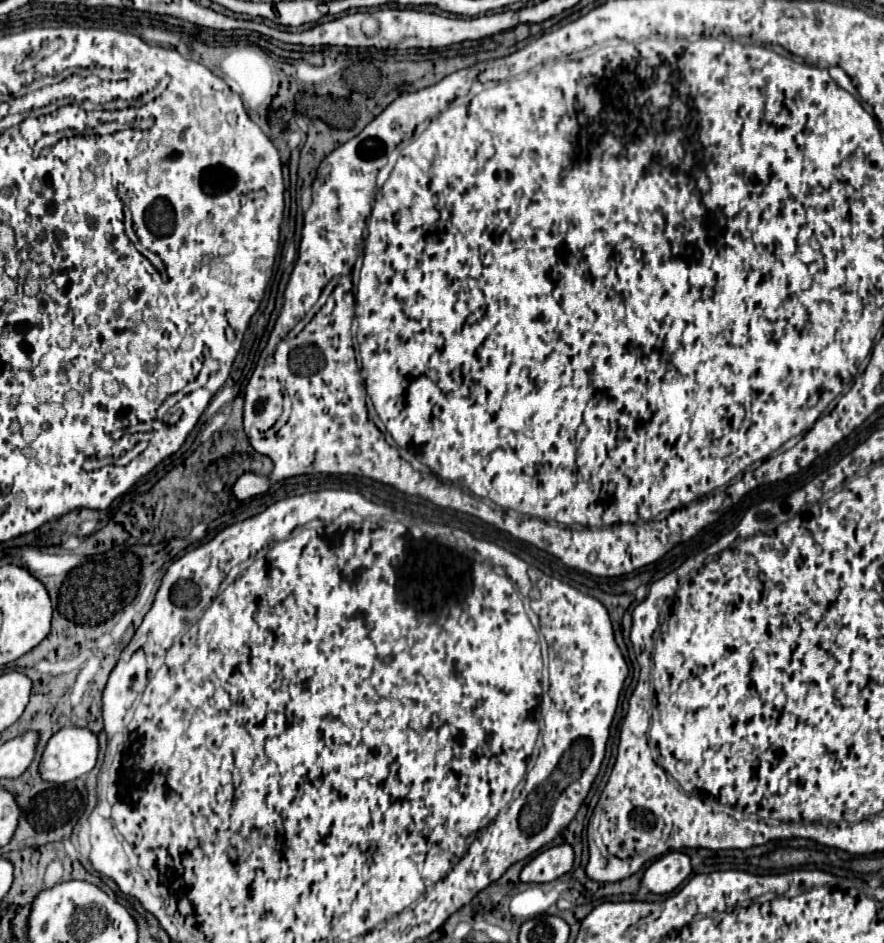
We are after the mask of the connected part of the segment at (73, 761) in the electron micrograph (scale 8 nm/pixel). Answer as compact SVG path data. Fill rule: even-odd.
M66 727L54 733L42 753L38 773L44 781L66 783L90 773L98 759L98 739L92 731Z

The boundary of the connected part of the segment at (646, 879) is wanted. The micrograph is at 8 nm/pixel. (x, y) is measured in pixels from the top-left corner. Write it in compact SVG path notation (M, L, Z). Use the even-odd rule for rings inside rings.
M670 851L656 859L642 875L640 885L656 895L672 893L690 875L690 857L680 851Z

